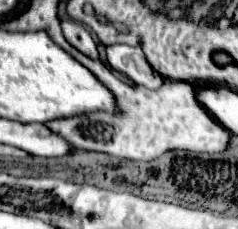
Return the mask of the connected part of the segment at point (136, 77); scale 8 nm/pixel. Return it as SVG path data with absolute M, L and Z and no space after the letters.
M110 45L106 49L106 59L112 69L128 75L136 85L148 89L158 89L162 85L162 77L152 69L152 65L148 65L140 47Z

